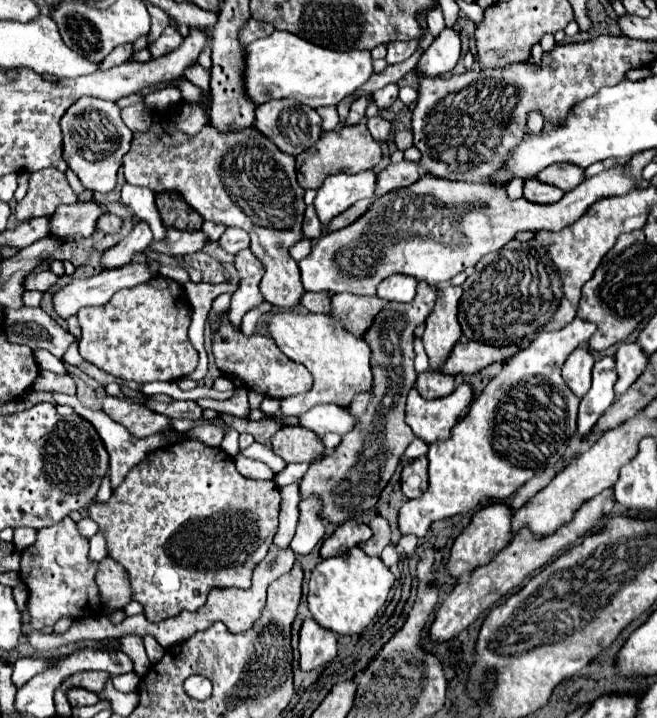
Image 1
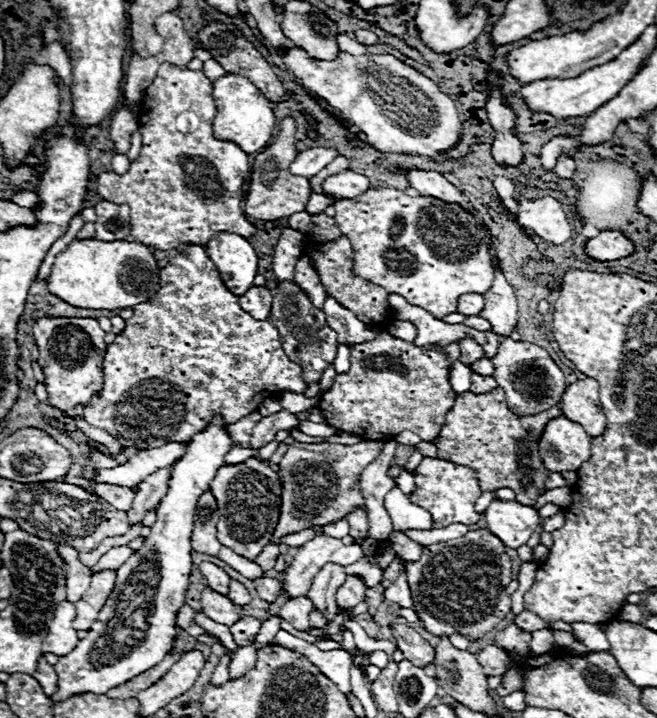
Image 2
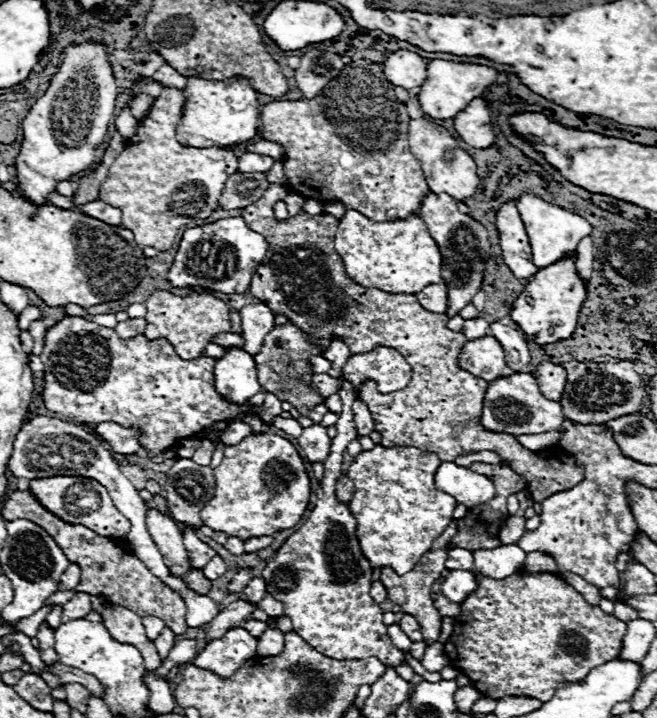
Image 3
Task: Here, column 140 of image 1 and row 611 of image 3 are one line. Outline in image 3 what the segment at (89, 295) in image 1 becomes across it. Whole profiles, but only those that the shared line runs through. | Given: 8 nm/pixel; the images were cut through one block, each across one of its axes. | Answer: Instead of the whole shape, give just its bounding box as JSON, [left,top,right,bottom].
[258,594,284,618]

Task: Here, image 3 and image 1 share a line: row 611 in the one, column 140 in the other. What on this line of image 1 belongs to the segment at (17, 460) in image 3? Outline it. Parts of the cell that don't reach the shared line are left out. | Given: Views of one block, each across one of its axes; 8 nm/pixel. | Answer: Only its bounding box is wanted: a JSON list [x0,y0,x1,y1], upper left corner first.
[122,184,166,240]

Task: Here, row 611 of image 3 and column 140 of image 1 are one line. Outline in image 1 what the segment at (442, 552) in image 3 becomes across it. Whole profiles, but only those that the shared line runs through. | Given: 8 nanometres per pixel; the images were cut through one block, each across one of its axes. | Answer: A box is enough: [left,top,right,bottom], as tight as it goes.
[102,394,170,438]

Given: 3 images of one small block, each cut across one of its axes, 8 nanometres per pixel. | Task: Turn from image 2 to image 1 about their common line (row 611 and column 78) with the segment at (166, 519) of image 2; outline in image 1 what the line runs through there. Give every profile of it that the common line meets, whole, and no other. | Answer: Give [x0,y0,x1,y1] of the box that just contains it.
[60,96,132,192]

